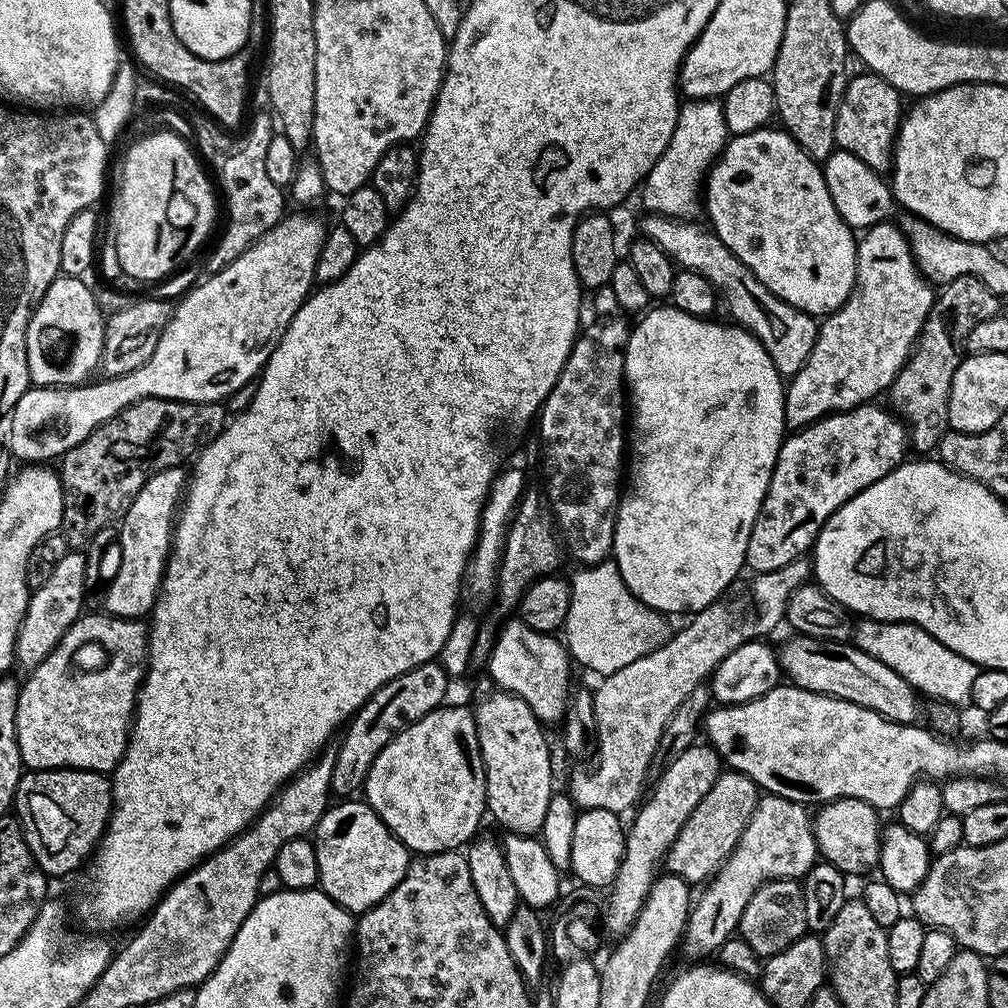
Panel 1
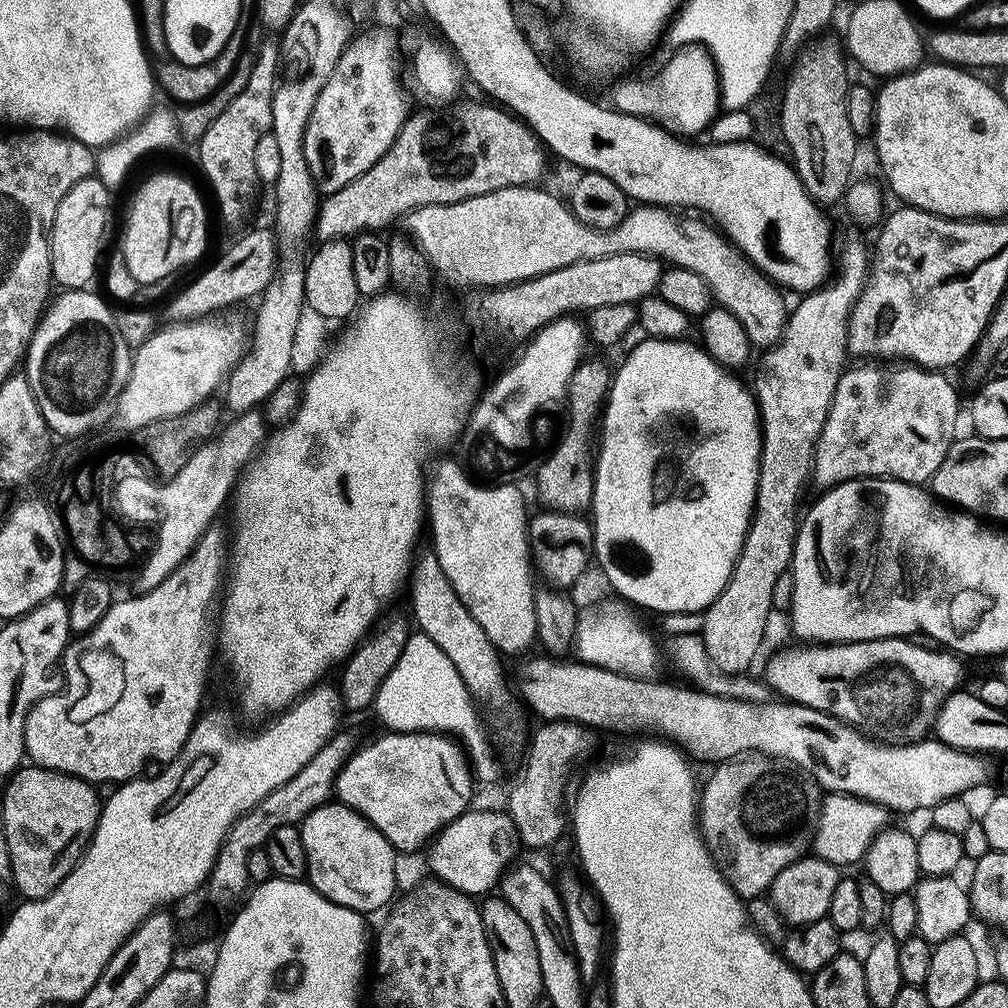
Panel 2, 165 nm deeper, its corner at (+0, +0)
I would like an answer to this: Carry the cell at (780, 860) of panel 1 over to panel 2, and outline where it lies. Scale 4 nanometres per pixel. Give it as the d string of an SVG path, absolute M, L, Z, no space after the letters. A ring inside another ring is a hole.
M829 792L819 801L819 805L820 814L814 820L814 831L810 845L811 851L841 870L847 869L847 864L859 865L877 834L883 832L890 824L890 820L888 820L888 816L890 817L889 809L857 796L848 796L845 792Z

